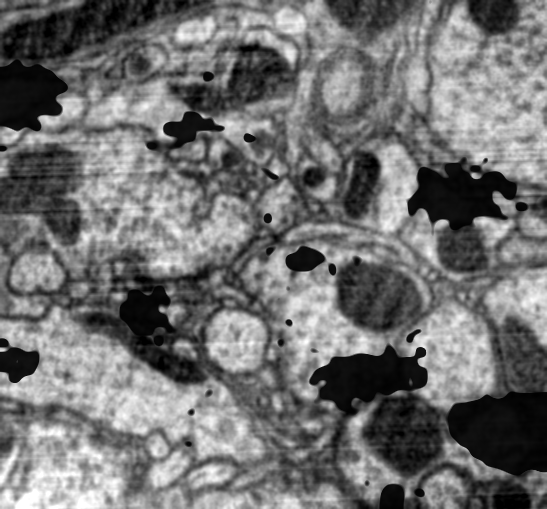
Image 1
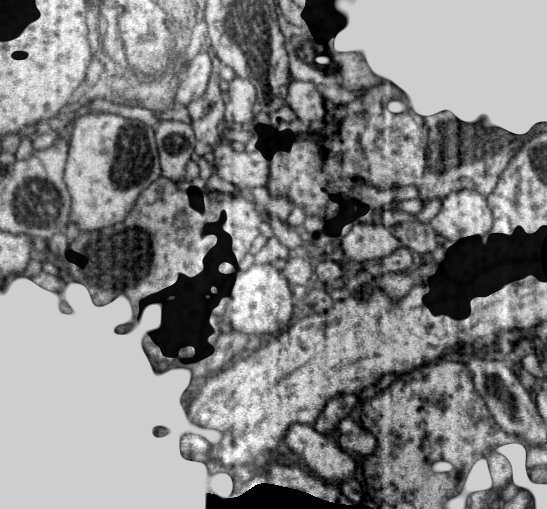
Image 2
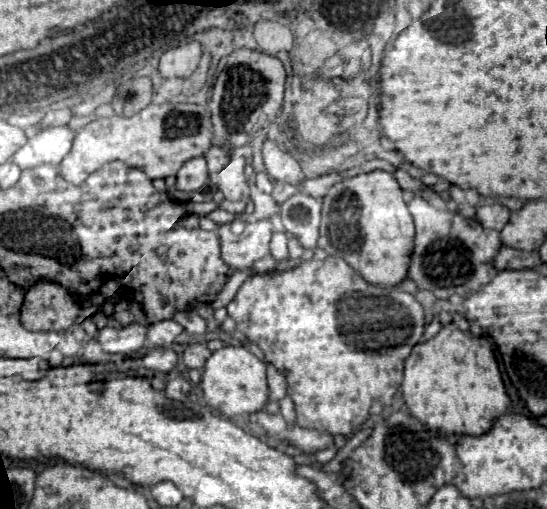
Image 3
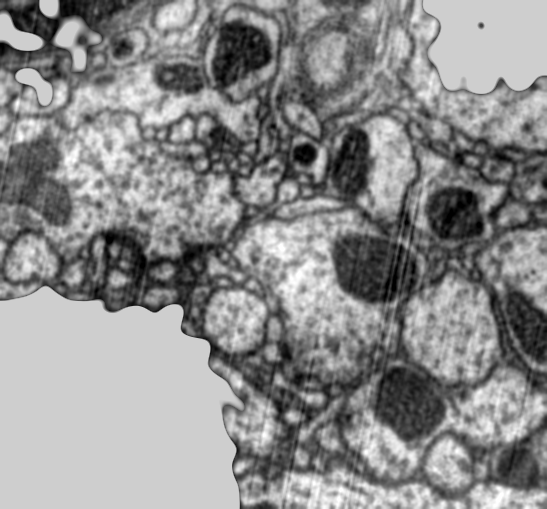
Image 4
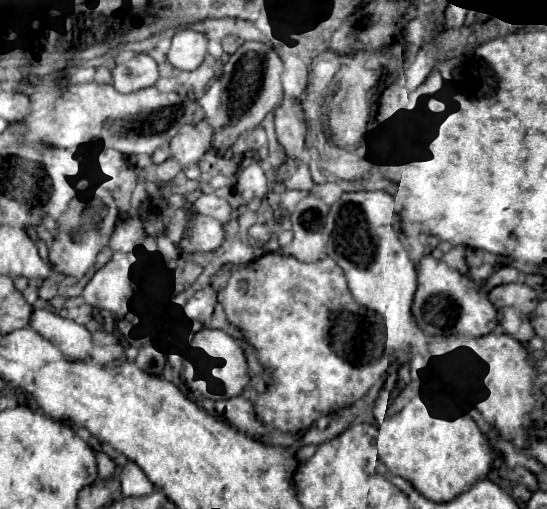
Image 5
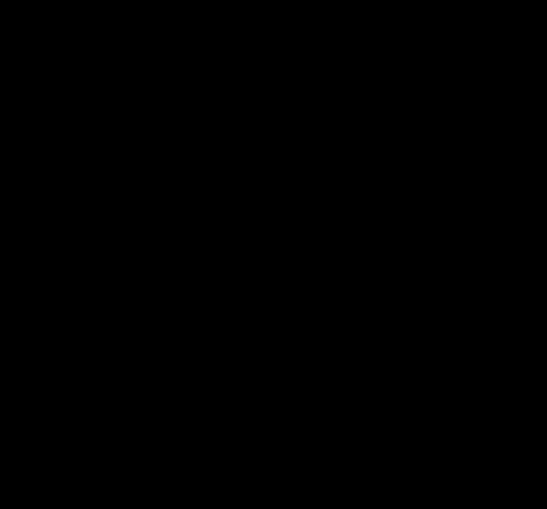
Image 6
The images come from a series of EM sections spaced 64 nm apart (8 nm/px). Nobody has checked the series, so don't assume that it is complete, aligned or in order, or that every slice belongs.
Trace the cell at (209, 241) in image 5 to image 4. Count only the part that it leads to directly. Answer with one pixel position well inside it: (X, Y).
(258, 191)

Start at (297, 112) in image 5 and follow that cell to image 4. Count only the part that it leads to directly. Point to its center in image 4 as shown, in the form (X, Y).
(298, 115)

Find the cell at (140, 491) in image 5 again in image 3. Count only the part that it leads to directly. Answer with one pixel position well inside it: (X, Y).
(166, 495)

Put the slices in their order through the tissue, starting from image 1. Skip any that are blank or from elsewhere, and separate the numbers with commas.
1, 4, 3, 2, 5

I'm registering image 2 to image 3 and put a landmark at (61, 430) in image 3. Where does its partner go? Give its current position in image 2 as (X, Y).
(440, 328)

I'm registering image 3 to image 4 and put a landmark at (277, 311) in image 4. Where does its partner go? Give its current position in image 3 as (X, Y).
(274, 369)

